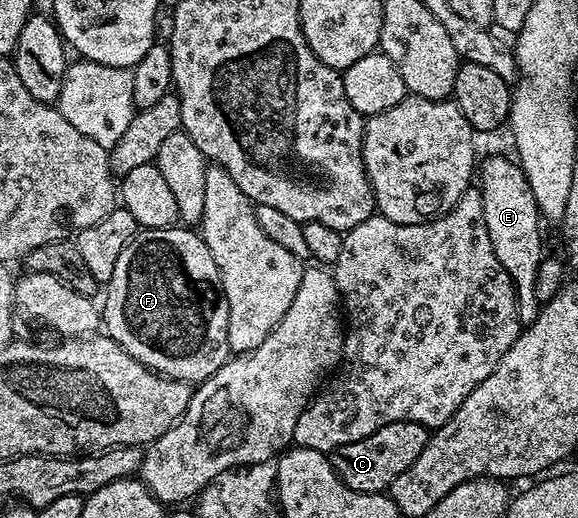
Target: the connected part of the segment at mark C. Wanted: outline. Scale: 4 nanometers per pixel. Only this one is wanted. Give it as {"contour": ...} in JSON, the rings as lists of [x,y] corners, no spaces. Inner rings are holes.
{"contour":[[[390,422],[358,442],[346,442],[346,446],[338,446],[330,454],[330,459],[338,478],[342,478],[350,490],[384,492],[391,489],[394,478],[398,478],[402,470],[410,470],[410,466],[414,466],[414,458],[426,450],[429,435],[430,429],[418,422]]]}

